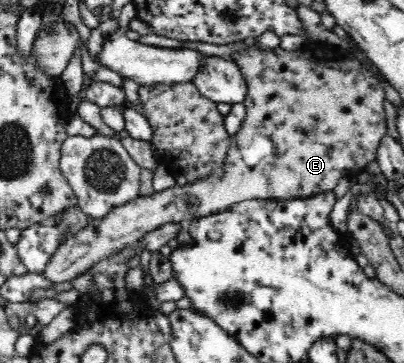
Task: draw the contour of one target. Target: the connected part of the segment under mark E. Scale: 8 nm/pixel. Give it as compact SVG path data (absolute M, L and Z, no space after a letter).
M257 41L245 44L241 51L231 53L231 60L239 66L247 88L243 101L247 117L243 127L233 137L226 174L218 181L209 178L203 182L187 183L182 188L173 186L162 192L155 191L149 197L138 196L121 207L113 208L101 221L83 230L77 238L71 238L67 243L58 246L41 271L47 281L71 281L100 257L125 245L137 247L146 233L155 231L159 225L165 223L198 220L223 213L247 199L290 200L331 192L341 177L348 176L353 171L361 172L370 161L376 159L379 139L386 132L383 105L385 92L372 72L362 67L360 60L339 57L339 65L333 67L317 59L317 51L285 51L278 47L266 52L259 49Z

